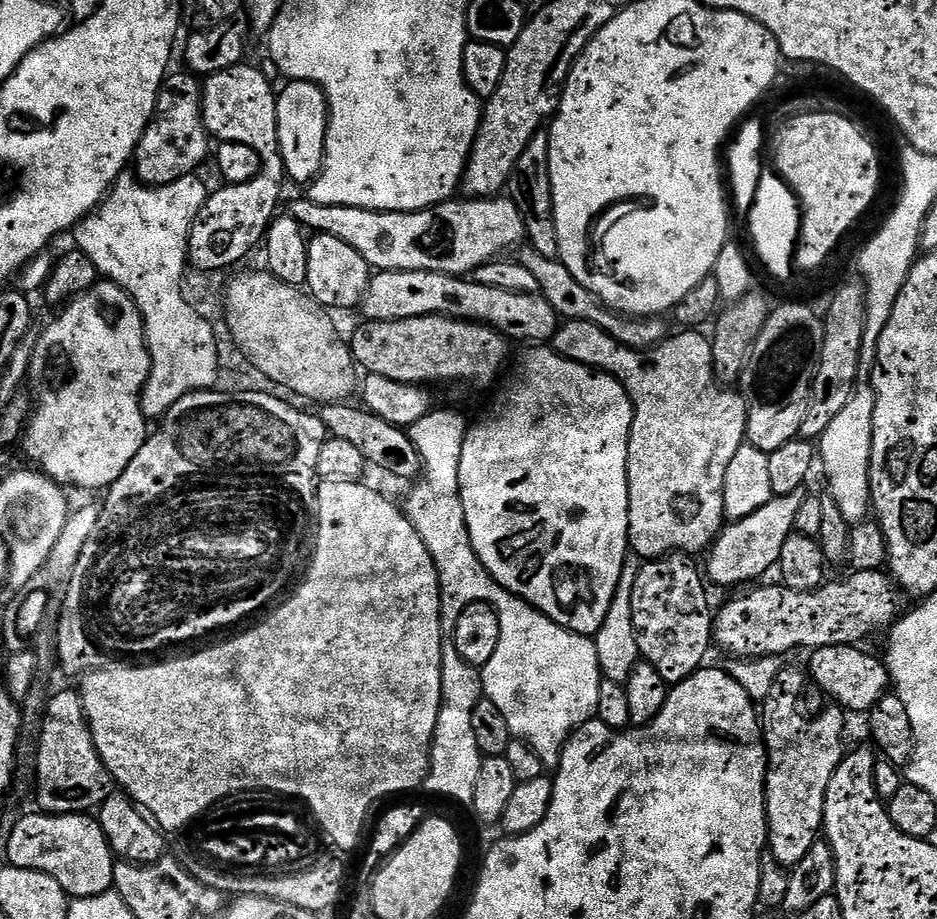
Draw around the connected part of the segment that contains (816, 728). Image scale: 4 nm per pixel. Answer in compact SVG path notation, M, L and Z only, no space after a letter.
M781 667L770 694L762 701L764 745L768 748L768 773L764 783L768 815L767 851L771 859L789 870L798 862L802 862L810 846L814 846L814 842L821 839L826 790L830 786L830 778L836 776L838 766L846 755L844 740L840 737L844 732L845 713L839 707L828 706L819 714L805 714L802 711L802 697L806 687L806 676L801 669L800 672L796 668Z

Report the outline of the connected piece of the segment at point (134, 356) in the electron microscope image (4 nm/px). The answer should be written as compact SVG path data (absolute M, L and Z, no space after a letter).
M98 282L89 292L84 292L76 299L68 301L59 309L60 317L53 324L48 324L44 328L44 333L36 340L36 345L32 348L32 357L28 360L28 384L32 387L30 391L34 407L30 412L30 419L22 433L22 445L24 452L33 460L35 467L40 472L55 480L61 486L73 484L76 488L101 488L107 490L112 487L112 483L120 477L130 466L134 454L144 447L146 437L149 435L150 428L147 428L146 417L140 406L140 396L144 393L144 387L148 381L148 375L152 369L152 359L148 353L148 341L144 338L144 320L140 317L138 306L133 302L131 296L117 284L111 282Z

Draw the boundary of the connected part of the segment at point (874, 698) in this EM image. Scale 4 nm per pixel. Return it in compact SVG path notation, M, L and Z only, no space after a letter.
M839 644L838 646L822 646L811 649L808 660L807 675L811 683L824 693L833 705L847 710L849 713L867 714L889 691L888 666L883 659L863 652L863 647L855 644Z

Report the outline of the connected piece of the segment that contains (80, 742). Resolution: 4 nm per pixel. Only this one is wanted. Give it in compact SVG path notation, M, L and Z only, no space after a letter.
M57 719L52 724L52 732L48 732L48 740L52 740L52 748L48 754L44 748L35 745L36 759L36 800L40 803L39 811L49 816L61 816L71 812L91 813L99 809L106 798L114 791L114 781L110 770L100 760L92 741L92 731L87 723L64 725Z

